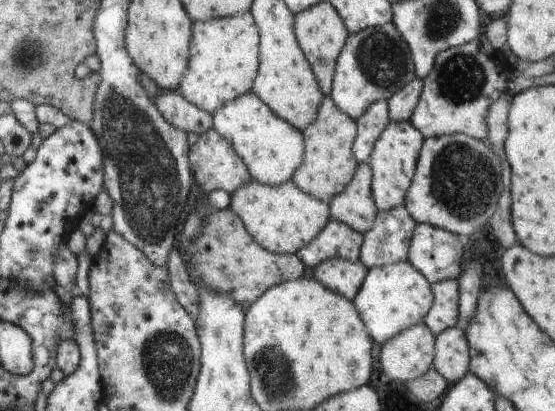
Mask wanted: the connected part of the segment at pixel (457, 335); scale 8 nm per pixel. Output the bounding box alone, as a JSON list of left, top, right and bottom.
[433,327,470,384]

